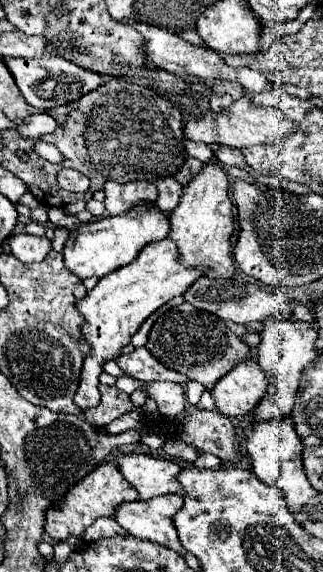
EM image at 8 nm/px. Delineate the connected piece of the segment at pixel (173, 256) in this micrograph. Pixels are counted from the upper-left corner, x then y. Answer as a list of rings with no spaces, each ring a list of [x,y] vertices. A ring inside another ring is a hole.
[[[163,238],[159,242],[149,242],[139,256],[119,270],[103,276],[89,294],[77,302],[79,312],[85,316],[83,332],[85,340],[93,346],[93,354],[85,358],[79,390],[75,394],[75,406],[83,412],[89,410],[89,406],[97,406],[101,400],[99,396],[99,374],[103,372],[105,360],[115,360],[121,354],[121,348],[129,344],[131,334],[139,330],[139,326],[163,304],[167,304],[171,298],[181,296],[189,290],[189,286],[205,276],[205,270],[201,268],[187,268],[179,262],[179,250],[177,244],[171,238]]]

